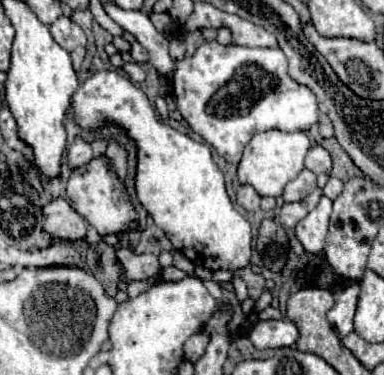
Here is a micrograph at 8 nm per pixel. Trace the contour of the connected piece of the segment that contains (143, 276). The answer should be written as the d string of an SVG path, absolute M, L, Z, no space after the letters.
M119 248L117 258L127 280L149 280L161 274L158 257L154 254L136 254L127 248Z

